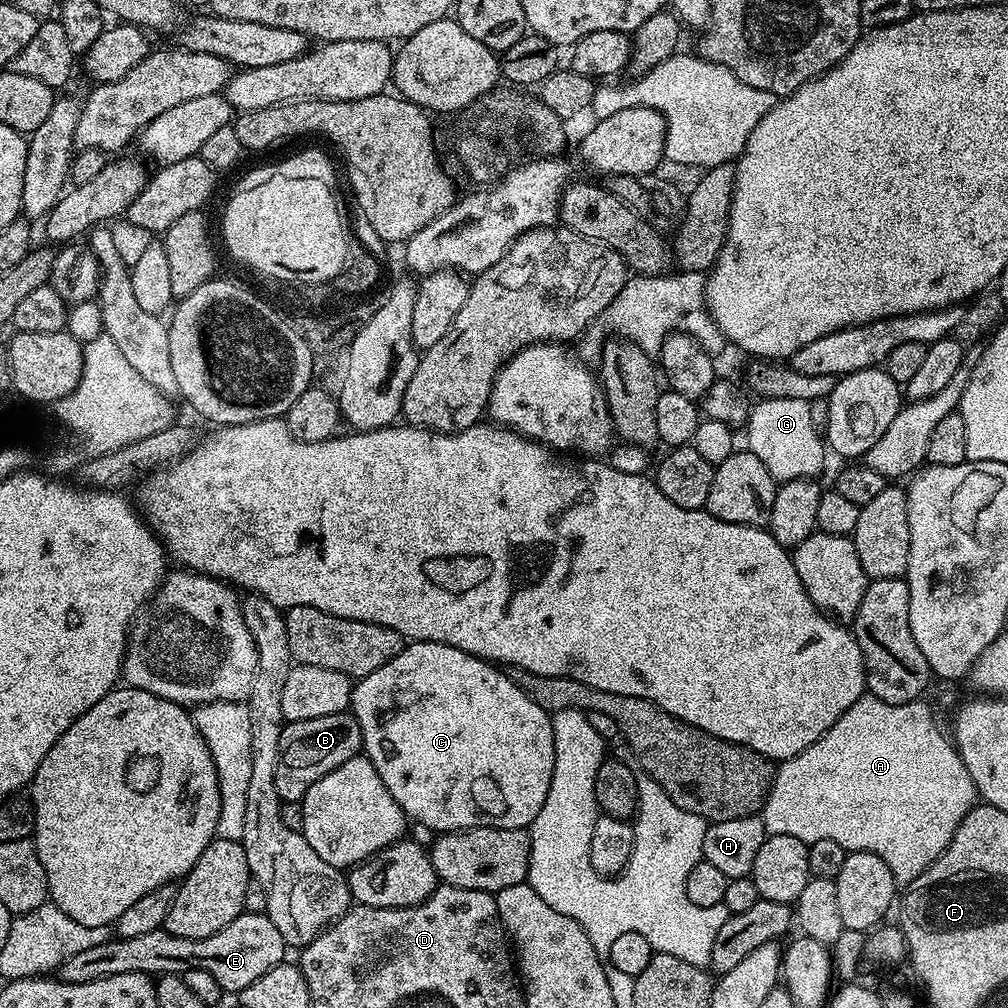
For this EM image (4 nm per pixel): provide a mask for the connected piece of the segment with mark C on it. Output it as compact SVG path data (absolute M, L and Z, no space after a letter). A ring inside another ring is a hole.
M418 640L405 643L404 649L386 666L378 666L374 674L366 674L355 681L352 689L350 711L360 723L360 733L364 739L363 755L374 762L374 770L378 770L378 778L386 782L386 790L394 794L394 802L402 806L404 815L409 821L430 826L433 832L443 834L458 832L461 828L523 828L527 829L542 810L542 802L546 802L546 794L550 790L552 771L554 770L554 730L550 713L542 710L538 702L534 702L517 686L507 671L497 665L471 656L469 652L458 650L454 646L435 644Z

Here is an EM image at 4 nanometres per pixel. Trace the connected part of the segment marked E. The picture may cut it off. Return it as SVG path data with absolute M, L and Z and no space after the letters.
M241 912L230 926L222 926L218 934L210 938L178 938L165 928L150 930L150 934L138 934L135 938L109 938L90 950L66 958L58 969L59 979L77 984L94 982L98 978L110 978L114 974L138 974L144 972L153 978L183 974L186 970L206 970L218 981L218 986L225 993L238 994L250 982L258 982L266 970L285 963L286 945L282 934L270 922L267 914Z

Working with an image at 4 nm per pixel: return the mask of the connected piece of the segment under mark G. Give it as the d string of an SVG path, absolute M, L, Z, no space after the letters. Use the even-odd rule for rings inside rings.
M760 398L751 405L746 425L747 451L752 452L754 458L758 458L758 462L762 462L762 466L766 466L766 470L770 470L770 474L777 482L816 478L824 468L826 440L818 427L818 420L812 417L812 409L814 408L811 403L795 398L774 398L773 400Z

